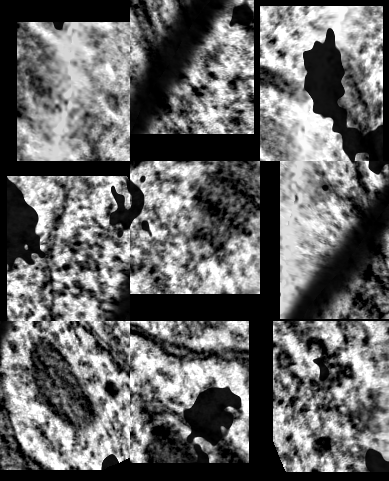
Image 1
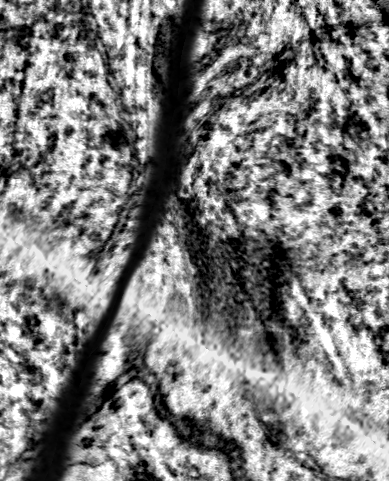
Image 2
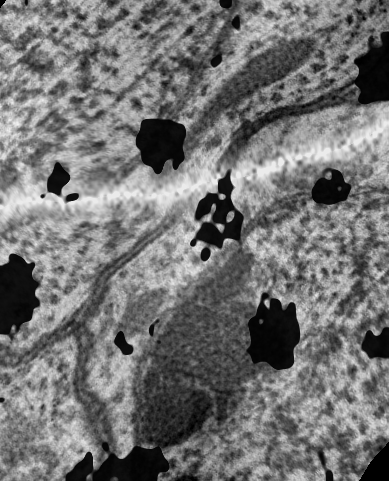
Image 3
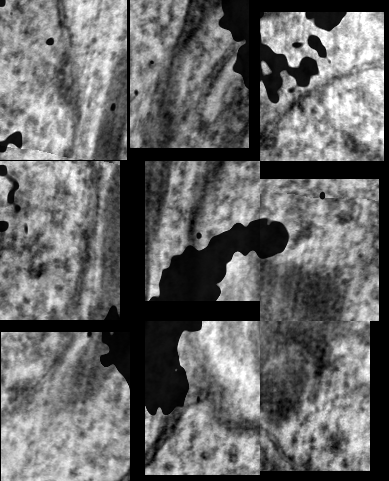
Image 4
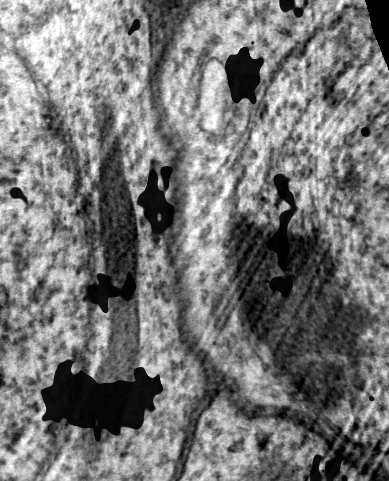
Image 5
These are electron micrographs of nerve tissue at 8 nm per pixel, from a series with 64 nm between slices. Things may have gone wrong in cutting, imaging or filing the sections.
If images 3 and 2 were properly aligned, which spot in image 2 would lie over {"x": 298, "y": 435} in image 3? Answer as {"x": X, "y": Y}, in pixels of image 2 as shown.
{"x": 368, "y": 298}

